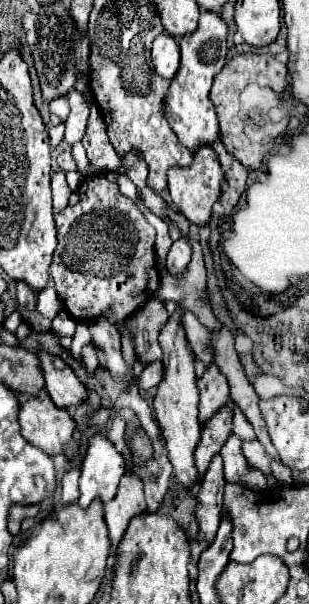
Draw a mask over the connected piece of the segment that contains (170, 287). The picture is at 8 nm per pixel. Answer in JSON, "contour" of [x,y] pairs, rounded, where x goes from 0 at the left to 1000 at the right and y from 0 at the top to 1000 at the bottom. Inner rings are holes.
{"contour":[[[621,396],[621,432],[608,439],[608,452],[602,455],[589,455],[583,462],[563,462],[550,455],[524,455],[524,449],[518,449],[518,459],[524,459],[524,472],[518,472],[511,485],[505,485],[505,492],[518,498],[570,498],[595,512],[628,515],[641,522],[647,535],[660,541],[673,541],[673,545],[706,545],[712,541],[706,531],[699,531],[699,525],[693,525],[693,518],[680,515],[680,508],[667,508],[667,502],[647,498],[647,488],[660,488],[660,475],[667,475],[667,442],[660,442],[660,425],[654,425],[654,409],[647,409],[641,399]]]}

